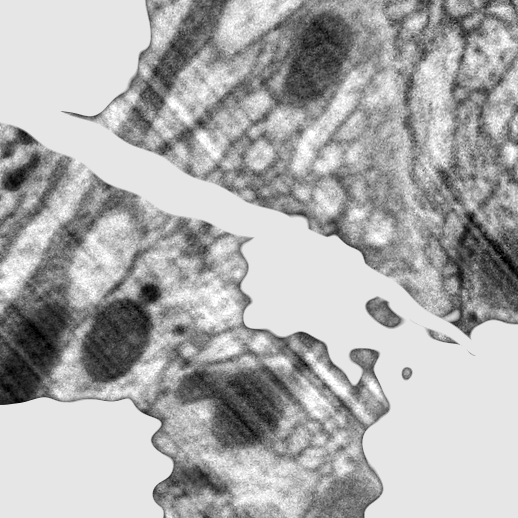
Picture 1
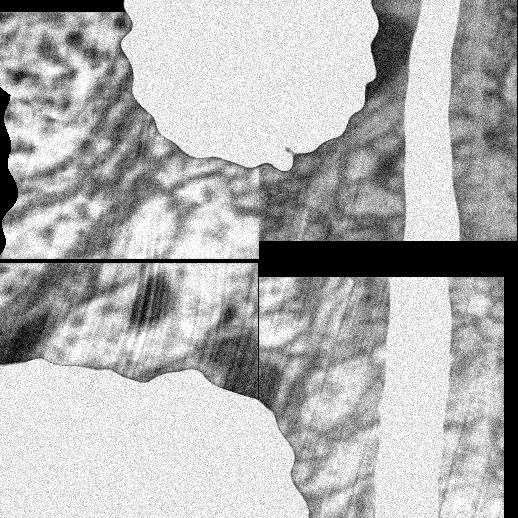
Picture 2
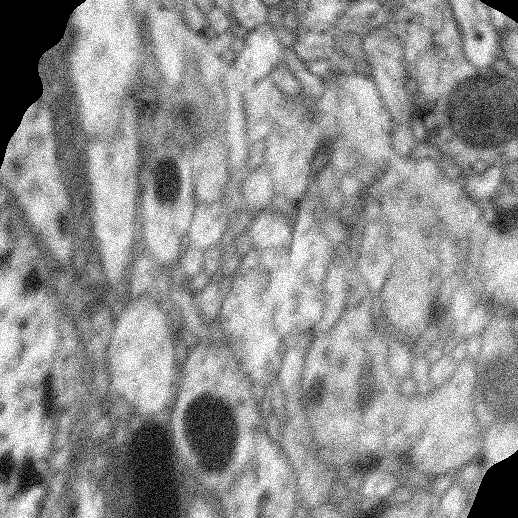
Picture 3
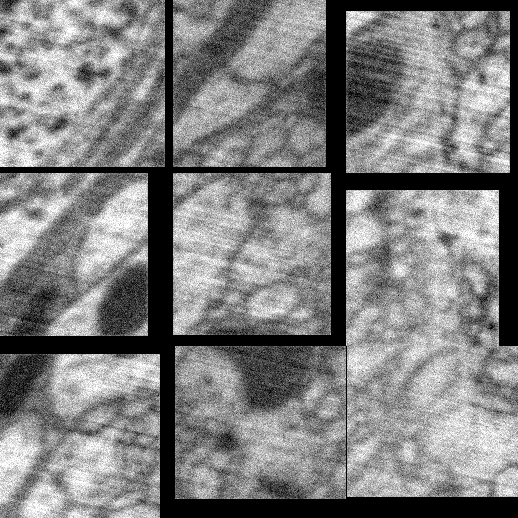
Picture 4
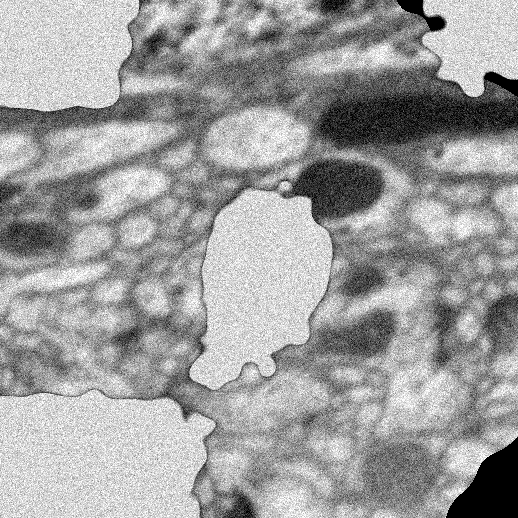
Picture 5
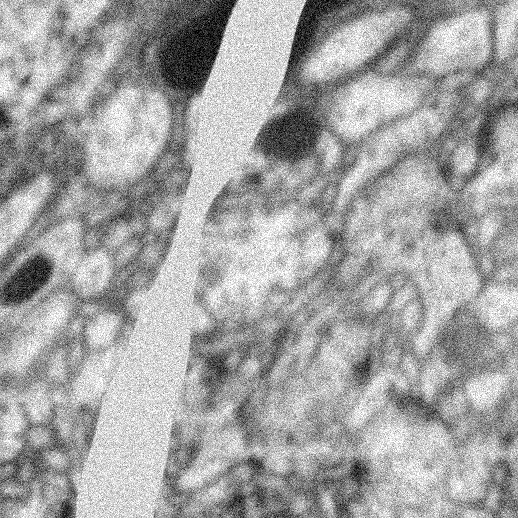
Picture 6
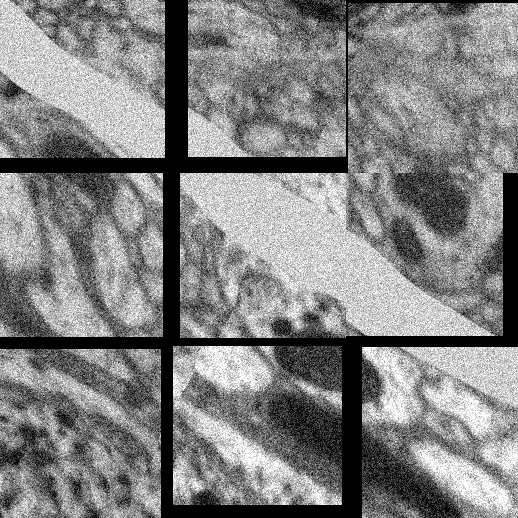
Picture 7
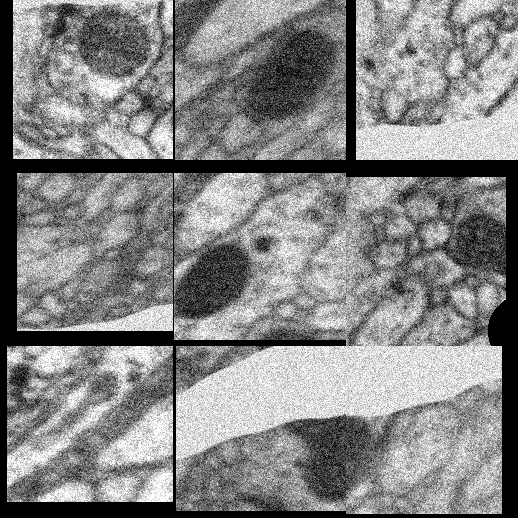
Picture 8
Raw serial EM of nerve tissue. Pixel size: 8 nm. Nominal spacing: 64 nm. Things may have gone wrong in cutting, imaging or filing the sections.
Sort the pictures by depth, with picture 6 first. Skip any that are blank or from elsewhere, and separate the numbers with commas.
6, 3, 5, 7, 1, 8, 4, 2

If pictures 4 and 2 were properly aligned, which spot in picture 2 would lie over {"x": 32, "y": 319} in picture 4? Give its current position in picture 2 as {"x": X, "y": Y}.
{"x": 56, "y": 305}

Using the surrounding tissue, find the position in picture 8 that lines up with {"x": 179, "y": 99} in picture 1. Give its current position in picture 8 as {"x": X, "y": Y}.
{"x": 152, "y": 428}

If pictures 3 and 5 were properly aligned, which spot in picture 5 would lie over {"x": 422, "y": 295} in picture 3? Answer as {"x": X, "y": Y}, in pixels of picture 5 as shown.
{"x": 291, "y": 410}

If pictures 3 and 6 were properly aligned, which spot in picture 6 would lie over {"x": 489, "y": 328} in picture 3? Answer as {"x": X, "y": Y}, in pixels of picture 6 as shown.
{"x": 417, "y": 382}

